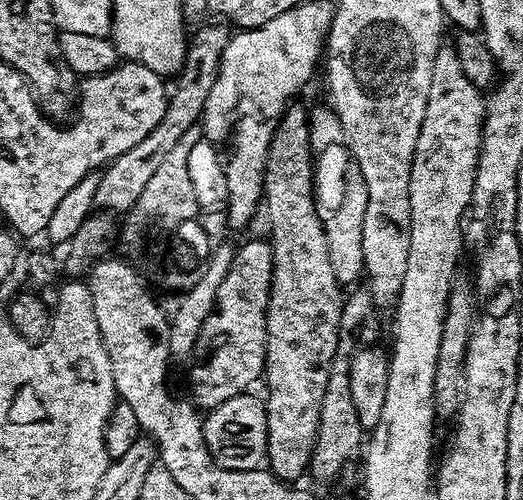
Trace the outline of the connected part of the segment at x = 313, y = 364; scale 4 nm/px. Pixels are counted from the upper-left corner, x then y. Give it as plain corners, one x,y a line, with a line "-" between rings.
298,102
292,103
278,119
271,135
271,147
267,152
263,170
263,197
267,206
267,220
271,223
269,243
273,250
273,274
271,290
267,293
267,455
266,463
276,480
295,482
308,471
311,452
318,438
321,418
321,398
325,398
325,386
329,382
329,370
337,354
341,310
345,299
344,289
333,274
329,262
329,242
325,220
319,216
315,205
315,165
310,140
310,115

